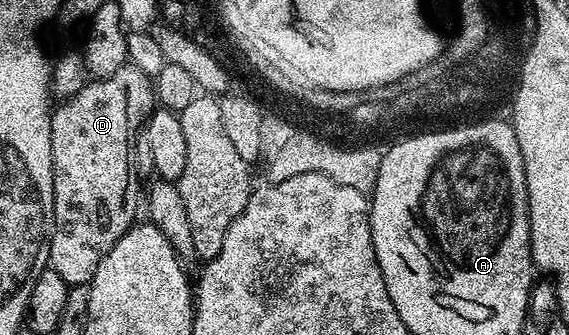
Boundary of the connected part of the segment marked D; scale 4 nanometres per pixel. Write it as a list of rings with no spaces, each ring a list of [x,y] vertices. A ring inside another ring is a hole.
[[[124,63],[119,69],[113,71],[108,77],[100,77],[92,80],[84,85],[83,90],[76,97],[64,100],[62,103],[54,106],[51,114],[51,162],[53,163],[53,207],[50,212],[53,214],[53,228],[51,231],[51,260],[50,268],[57,271],[57,275],[61,275],[61,279],[65,279],[68,287],[72,285],[87,285],[91,278],[94,277],[96,271],[99,270],[99,264],[102,263],[103,257],[108,251],[121,240],[132,225],[136,224],[135,208],[141,205],[141,185],[135,181],[131,181],[131,157],[133,158],[133,138],[137,131],[135,128],[142,126],[147,118],[153,112],[153,81],[146,73],[142,73],[140,69],[133,64]]]

